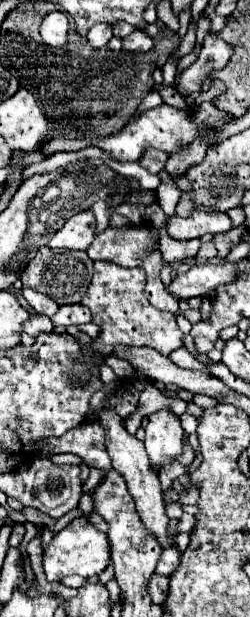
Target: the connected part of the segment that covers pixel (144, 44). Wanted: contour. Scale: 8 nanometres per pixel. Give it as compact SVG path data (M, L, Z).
M136 29L128 37L124 37L124 49L126 51L150 51L152 45L154 45L154 37L146 35L140 29Z

